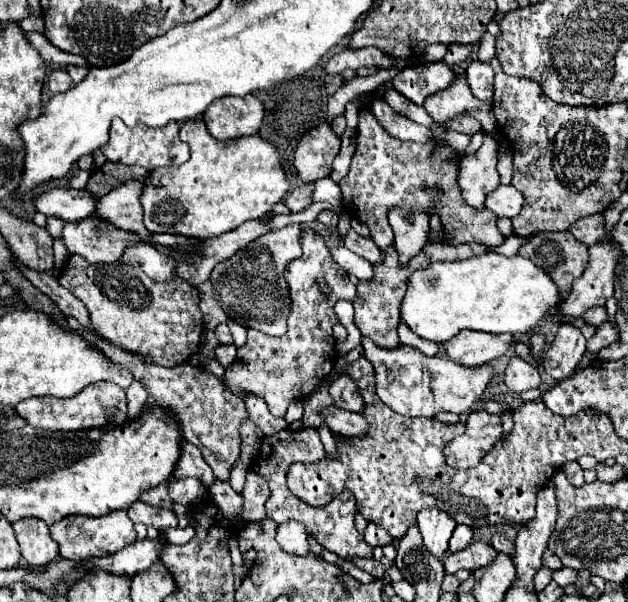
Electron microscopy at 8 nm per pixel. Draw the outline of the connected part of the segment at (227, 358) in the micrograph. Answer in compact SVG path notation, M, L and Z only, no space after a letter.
M217 345L213 359L227 369L235 359L235 345Z

